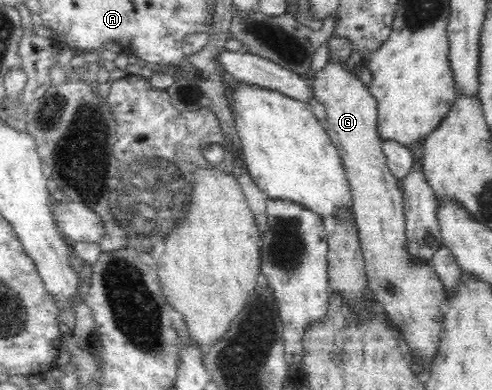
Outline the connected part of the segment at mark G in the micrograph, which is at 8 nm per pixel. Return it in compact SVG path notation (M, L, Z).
M328 63L322 70L317 71L311 81L311 91L313 96L325 106L327 122L324 131L340 154L345 174L351 185L351 192L353 192L353 218L358 230L358 242L364 260L368 291L373 301L381 303L386 313L390 313L396 321L402 323L399 333L412 349L412 353L418 351L424 355L428 363L438 345L440 331L439 324L435 322L435 315L439 305L445 302L445 292L443 292L443 284L432 267L413 267L412 269L406 265L405 250L403 250L406 227L403 193L397 186L397 180L388 171L383 146L376 133L375 100L365 88L362 73L357 70L349 73L341 63Z

